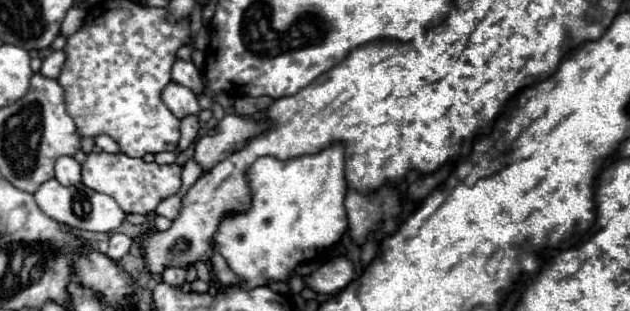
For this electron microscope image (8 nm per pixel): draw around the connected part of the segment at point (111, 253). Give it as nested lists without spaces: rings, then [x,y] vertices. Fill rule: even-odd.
[[[114,234],[114,236],[110,238],[110,250],[108,250],[106,256],[108,256],[110,260],[118,262],[124,254],[128,254],[130,244],[132,244],[132,238],[130,238],[130,236],[126,236],[126,234]]]

